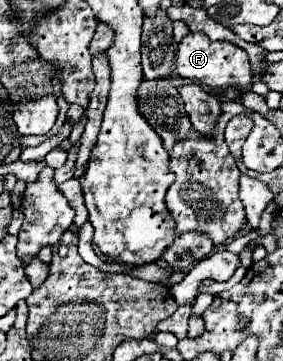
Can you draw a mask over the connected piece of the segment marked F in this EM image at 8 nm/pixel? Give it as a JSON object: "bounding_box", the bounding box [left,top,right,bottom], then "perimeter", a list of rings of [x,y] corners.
{"bounding_box":[175,32,253,92],"perimeter":[[[189,32],[179,42],[175,66],[177,66],[177,72],[181,78],[187,78],[187,80],[193,80],[197,84],[217,88],[217,90],[237,88],[241,92],[247,92],[253,82],[253,74],[249,70],[249,58],[247,58],[245,50],[241,50],[239,46],[235,46],[231,42],[223,42],[223,40],[213,42],[199,32]]]}

